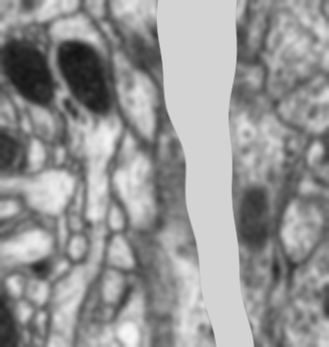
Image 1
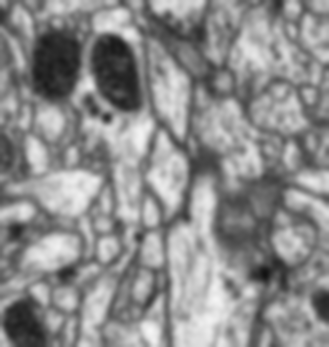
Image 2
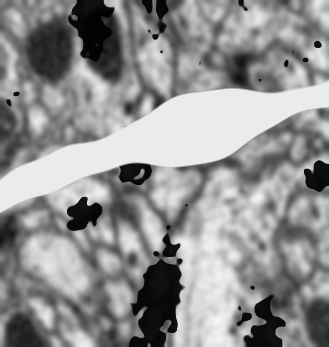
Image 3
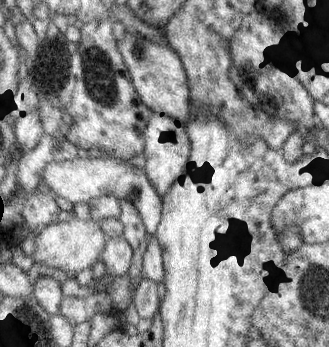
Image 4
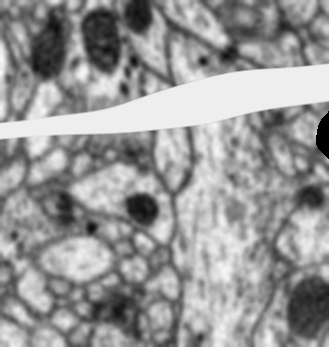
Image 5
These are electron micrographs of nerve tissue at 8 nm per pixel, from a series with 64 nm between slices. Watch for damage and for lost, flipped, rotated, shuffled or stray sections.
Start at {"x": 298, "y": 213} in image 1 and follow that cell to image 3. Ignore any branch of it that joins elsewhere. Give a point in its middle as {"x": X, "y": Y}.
{"x": 300, "y": 257}

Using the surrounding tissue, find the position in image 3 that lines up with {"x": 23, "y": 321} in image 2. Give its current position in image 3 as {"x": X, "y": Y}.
{"x": 24, "y": 339}

